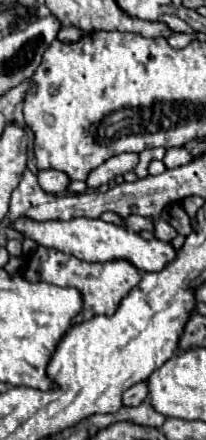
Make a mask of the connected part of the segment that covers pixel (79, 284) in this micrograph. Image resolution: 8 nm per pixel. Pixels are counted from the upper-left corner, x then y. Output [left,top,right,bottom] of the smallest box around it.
[23,246,141,324]

